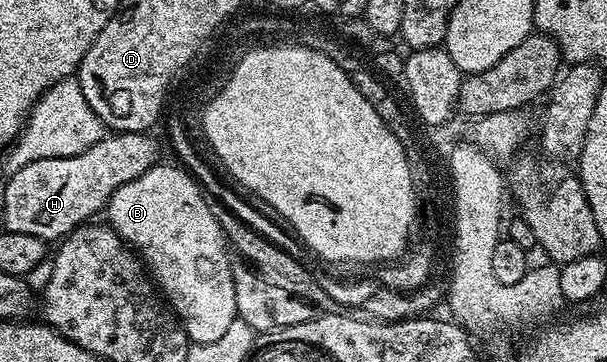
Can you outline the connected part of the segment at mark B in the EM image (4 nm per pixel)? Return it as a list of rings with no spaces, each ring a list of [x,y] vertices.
[[[164,161],[157,162],[142,177],[122,185],[110,197],[106,208],[107,226],[117,231],[121,239],[140,256],[153,284],[172,308],[192,343],[209,343],[223,337],[235,321],[234,260],[228,256],[230,244],[218,225],[214,213],[208,208],[209,200],[199,183],[180,165],[171,167]]]

